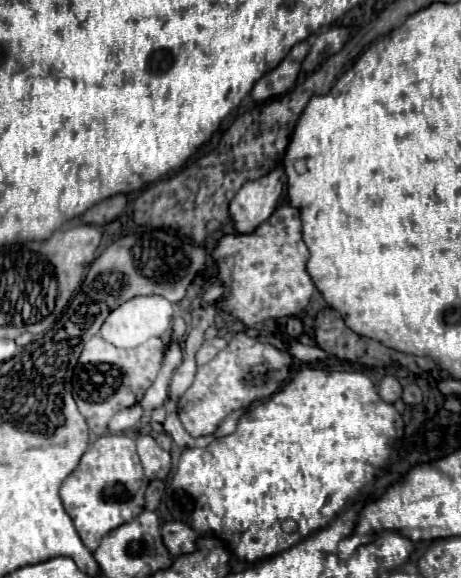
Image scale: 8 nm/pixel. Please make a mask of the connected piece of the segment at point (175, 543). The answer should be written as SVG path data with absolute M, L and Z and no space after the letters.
M168 521L162 525L162 539L170 555L182 555L194 551L196 533L182 521Z

